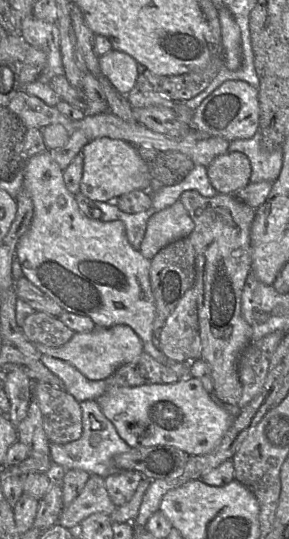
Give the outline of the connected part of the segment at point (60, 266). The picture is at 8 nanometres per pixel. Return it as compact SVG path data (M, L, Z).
M47 150L28 158L23 188L29 193L34 205L31 225L16 247L16 256L23 275L64 311L87 316L97 327L130 326L142 340L145 353L170 367L180 379L192 377L190 373L192 361L188 364L170 360L156 347L160 343L156 341L153 332L155 300L150 284L151 260L146 259L128 242L124 223L118 220L111 222L93 220L80 211L75 195L64 183L63 170L54 160L53 151Z

